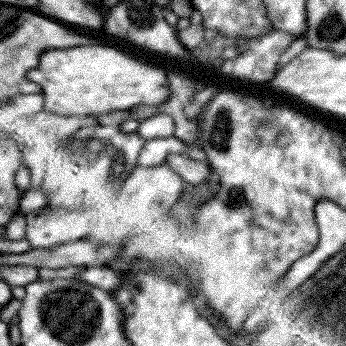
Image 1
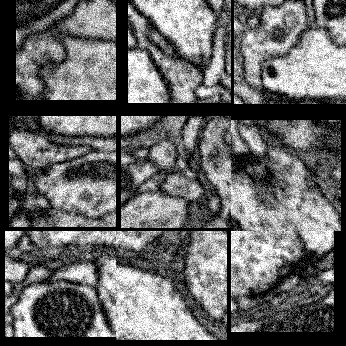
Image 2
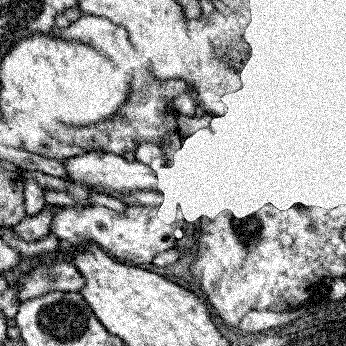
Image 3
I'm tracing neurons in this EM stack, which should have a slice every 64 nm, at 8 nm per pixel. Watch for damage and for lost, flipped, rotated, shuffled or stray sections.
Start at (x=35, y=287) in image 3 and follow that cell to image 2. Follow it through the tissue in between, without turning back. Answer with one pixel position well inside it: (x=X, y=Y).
(x=83, y=273)

